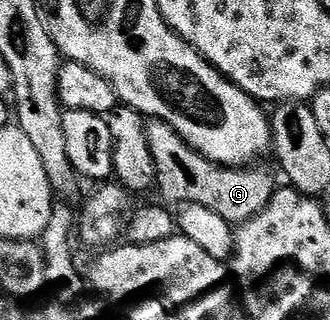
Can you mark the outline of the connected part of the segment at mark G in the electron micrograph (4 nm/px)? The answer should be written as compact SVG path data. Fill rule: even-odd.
M151 118L146 121L146 126L155 167L155 188L168 200L168 205L209 206L209 210L221 214L221 218L228 220L232 226L238 226L259 214L273 198L277 183L265 169L214 164L189 147L177 134L177 130L169 126L169 122Z

